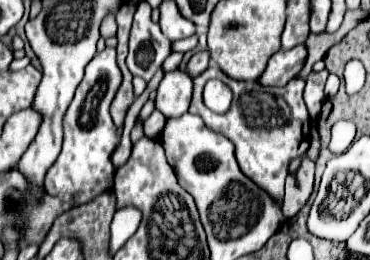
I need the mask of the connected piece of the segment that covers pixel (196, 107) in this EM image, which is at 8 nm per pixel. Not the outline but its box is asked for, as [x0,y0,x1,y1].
[188,65,310,205]

